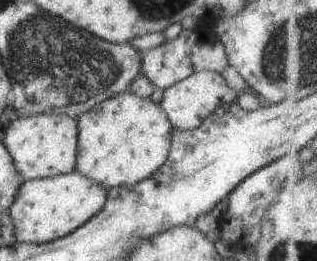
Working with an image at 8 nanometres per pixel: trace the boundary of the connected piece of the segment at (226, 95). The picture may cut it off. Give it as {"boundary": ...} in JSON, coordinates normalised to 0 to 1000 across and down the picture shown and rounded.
{"boundary":[[[637,268],[524,337],[505,406],[521,421],[546,490],[590,502],[621,490],[685,406],[703,398],[722,406],[744,391],[751,364],[754,356],[722,330],[697,280]]]}

